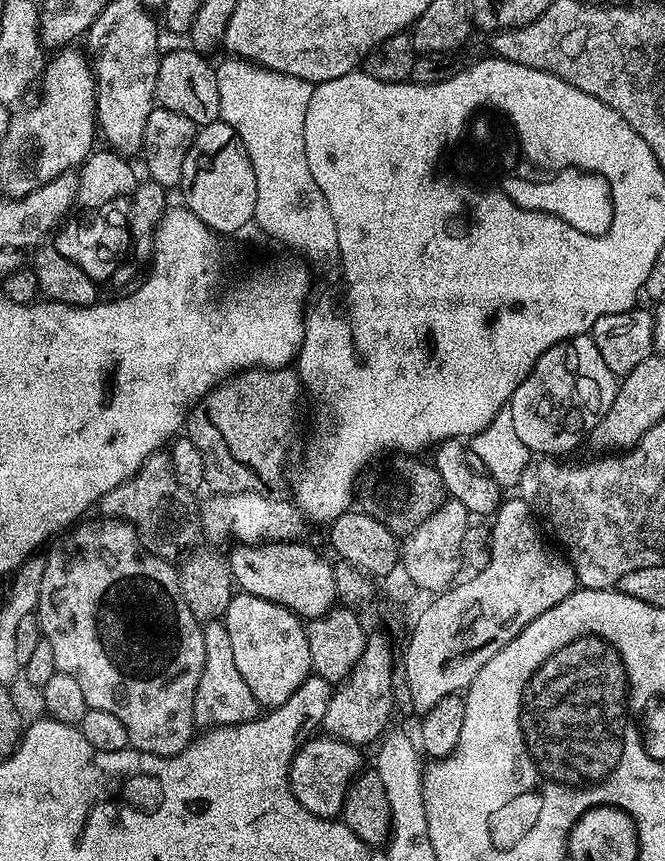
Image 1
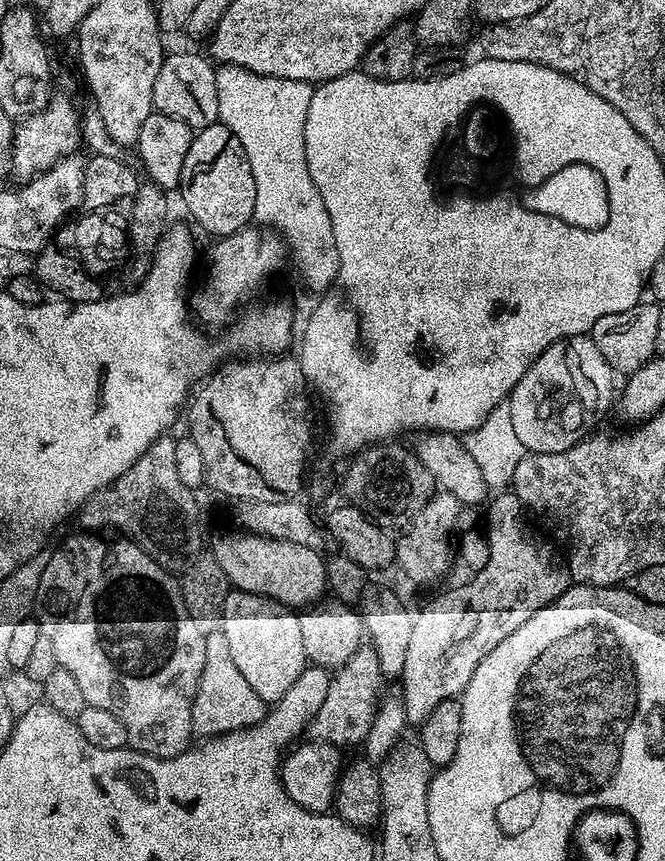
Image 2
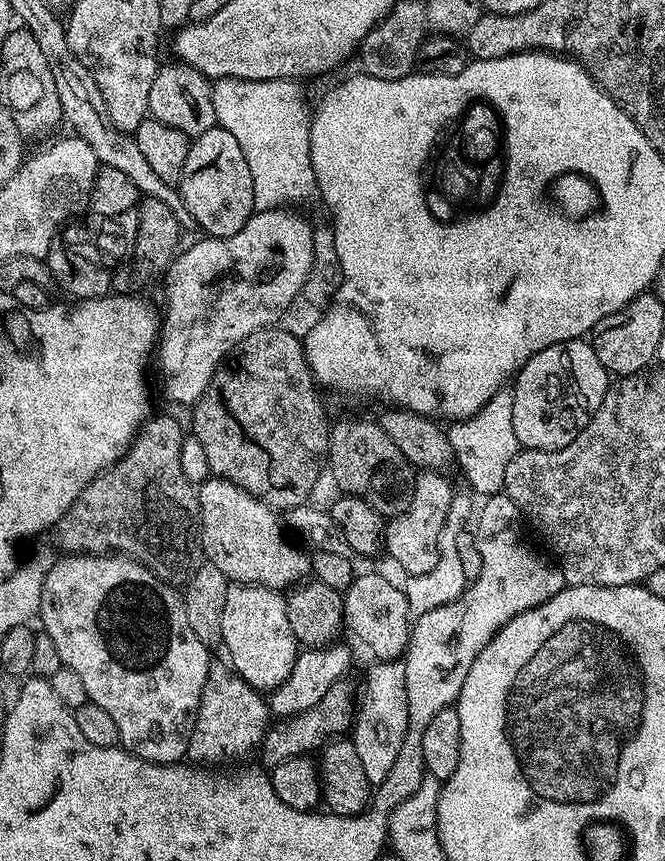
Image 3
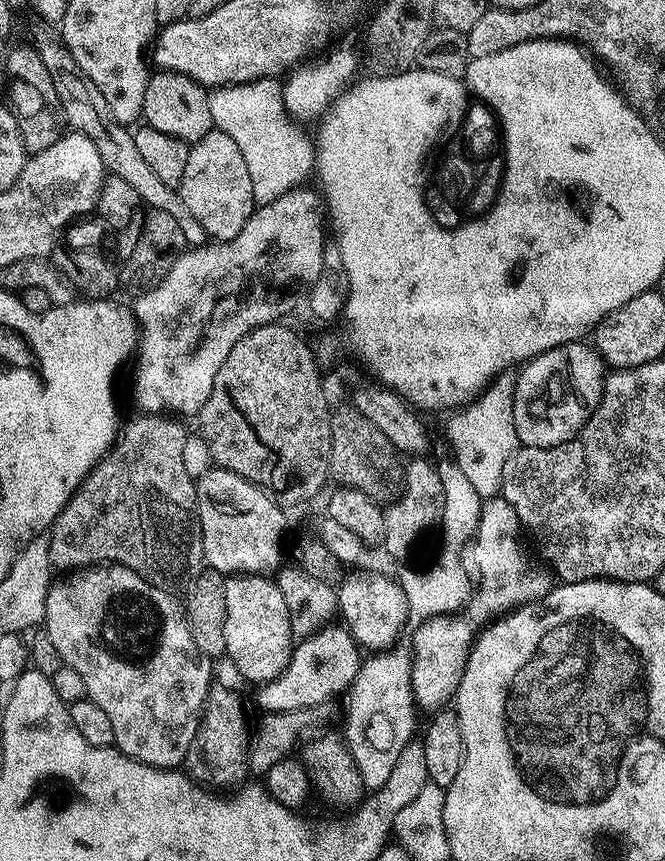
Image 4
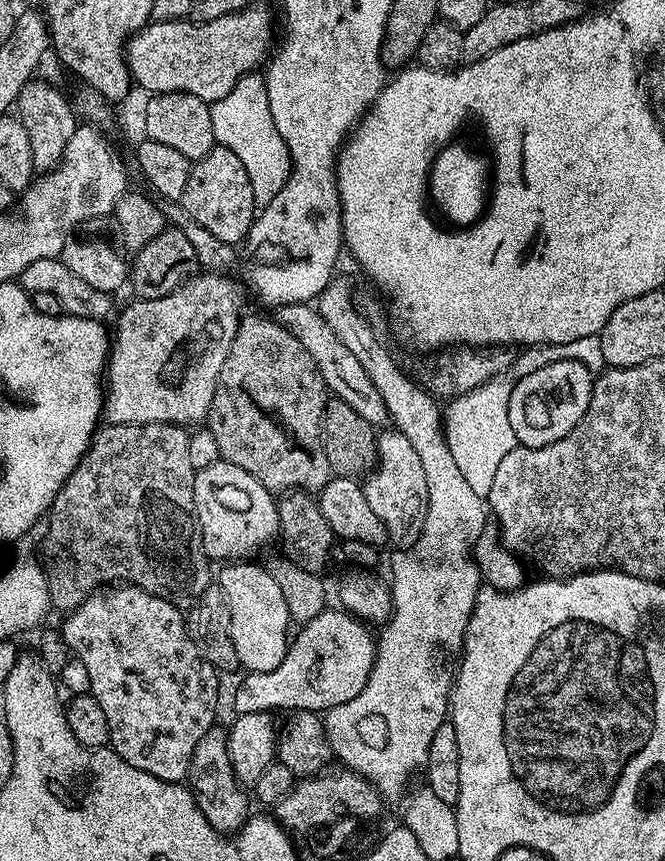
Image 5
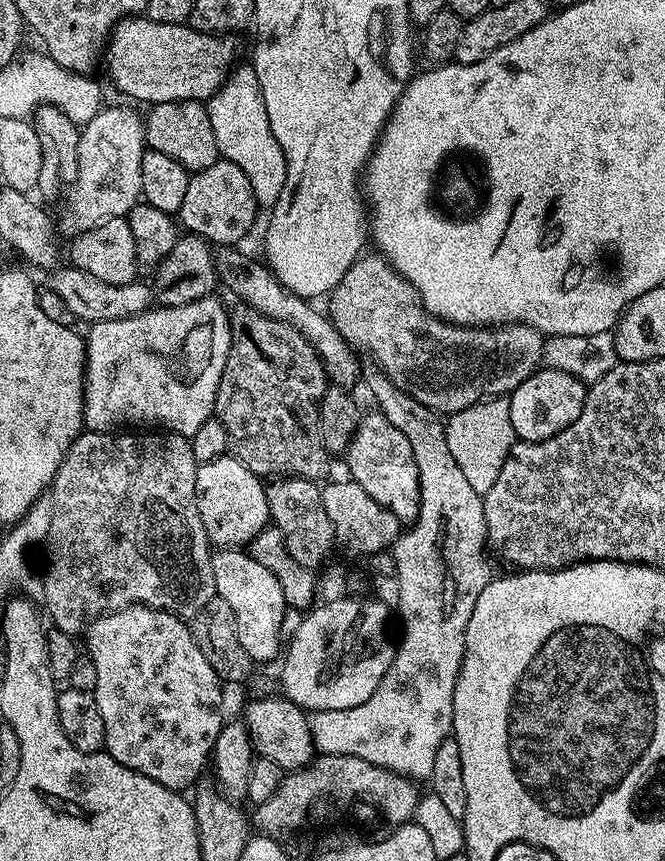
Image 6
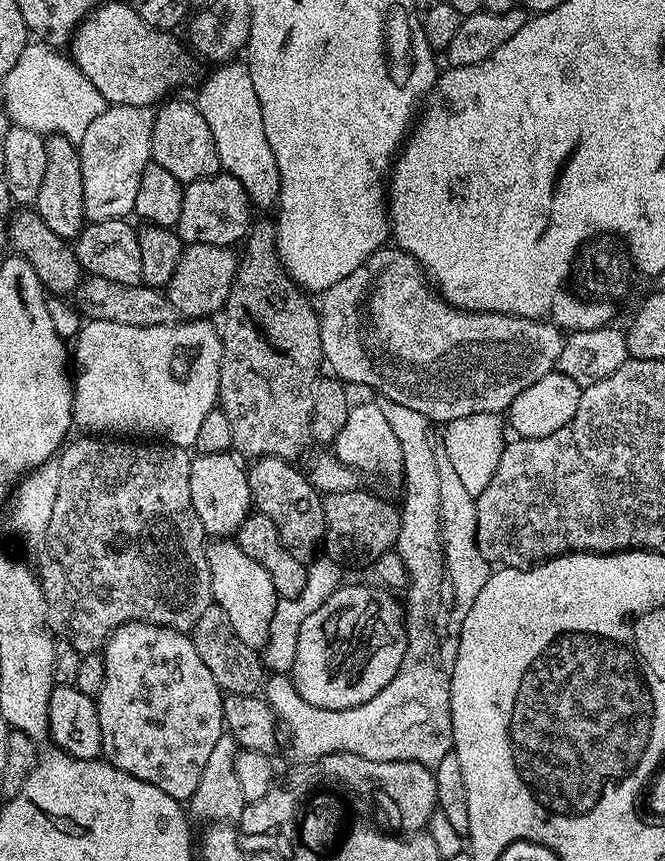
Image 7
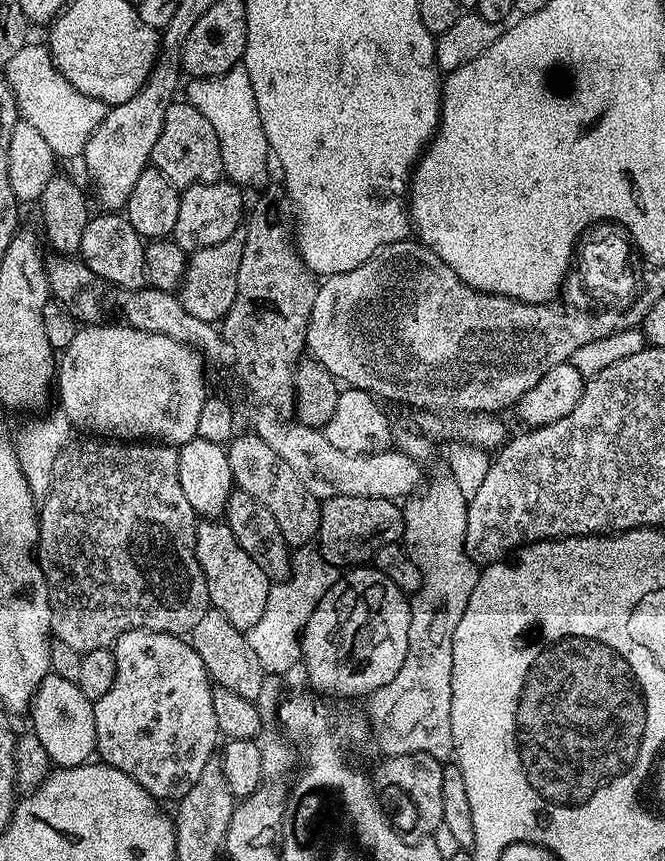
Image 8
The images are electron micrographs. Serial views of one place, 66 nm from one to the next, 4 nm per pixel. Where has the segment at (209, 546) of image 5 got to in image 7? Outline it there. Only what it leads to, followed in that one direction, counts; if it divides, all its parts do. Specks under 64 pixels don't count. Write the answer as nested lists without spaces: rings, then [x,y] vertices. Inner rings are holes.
[[[231,451],[202,452],[193,459],[190,466],[190,498],[205,533],[212,538],[231,537],[254,508],[248,473],[236,465],[235,458]]]

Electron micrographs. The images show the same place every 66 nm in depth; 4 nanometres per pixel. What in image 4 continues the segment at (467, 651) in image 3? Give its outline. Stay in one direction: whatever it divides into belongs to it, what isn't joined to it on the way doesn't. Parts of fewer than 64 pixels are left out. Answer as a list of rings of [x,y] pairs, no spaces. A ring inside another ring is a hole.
[[[497,494],[487,497],[481,503],[480,517],[476,534],[470,544],[470,554],[478,560],[481,582],[475,589],[474,595],[469,599],[462,614],[455,618],[436,618],[425,628],[416,632],[416,648],[414,647],[414,667],[412,669],[412,683],[414,691],[421,705],[425,704],[428,710],[440,710],[444,704],[455,697],[458,686],[464,677],[464,667],[468,661],[468,650],[472,647],[472,641],[476,639],[478,630],[483,629],[493,618],[501,614],[507,614],[513,608],[520,608],[523,604],[533,604],[535,600],[541,600],[547,592],[554,587],[553,577],[547,567],[535,564],[530,557],[524,553],[524,548],[519,544],[522,529],[512,512],[512,507],[504,501],[503,496]]]

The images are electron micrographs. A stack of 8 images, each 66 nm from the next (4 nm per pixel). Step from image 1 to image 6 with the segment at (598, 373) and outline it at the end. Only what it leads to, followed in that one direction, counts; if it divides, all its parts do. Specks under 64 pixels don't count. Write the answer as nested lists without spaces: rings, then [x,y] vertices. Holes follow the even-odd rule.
[[[541,367],[510,393],[510,422],[521,441],[545,440],[566,430],[582,414],[586,385],[562,370]]]

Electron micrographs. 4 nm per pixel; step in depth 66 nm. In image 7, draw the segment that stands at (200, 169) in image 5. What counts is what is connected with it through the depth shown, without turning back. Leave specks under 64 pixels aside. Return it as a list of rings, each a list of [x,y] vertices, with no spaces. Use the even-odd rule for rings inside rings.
[[[221,171],[215,176],[195,180],[184,189],[182,214],[178,214],[175,231],[185,245],[209,244],[210,246],[236,246],[247,237],[254,223],[254,205],[238,178]]]

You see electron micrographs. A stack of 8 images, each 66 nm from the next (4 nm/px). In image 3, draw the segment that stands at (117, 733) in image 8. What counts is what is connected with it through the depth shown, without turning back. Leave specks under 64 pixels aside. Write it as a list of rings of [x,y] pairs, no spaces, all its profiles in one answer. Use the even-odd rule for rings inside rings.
[[[78,554],[64,556],[53,563],[52,569],[46,574],[46,582],[42,586],[42,602],[38,615],[42,623],[42,630],[58,649],[58,658],[63,667],[74,670],[78,678],[82,678],[82,686],[86,686],[86,694],[91,703],[102,706],[110,718],[118,726],[119,747],[133,756],[149,760],[155,764],[178,764],[187,757],[188,743],[192,737],[192,728],[196,724],[196,707],[200,704],[202,690],[208,681],[208,666],[210,650],[202,642],[198,642],[198,634],[190,630],[190,622],[186,618],[186,610],[181,593],[173,585],[164,583],[155,576],[144,564],[119,554]]]

